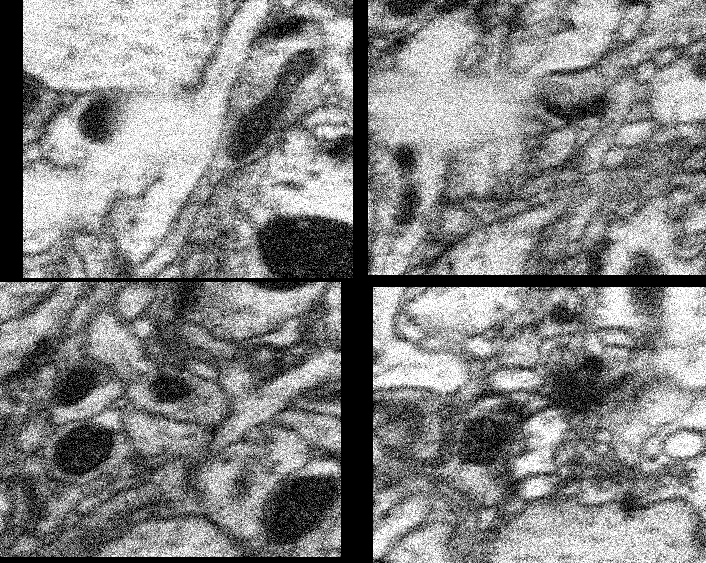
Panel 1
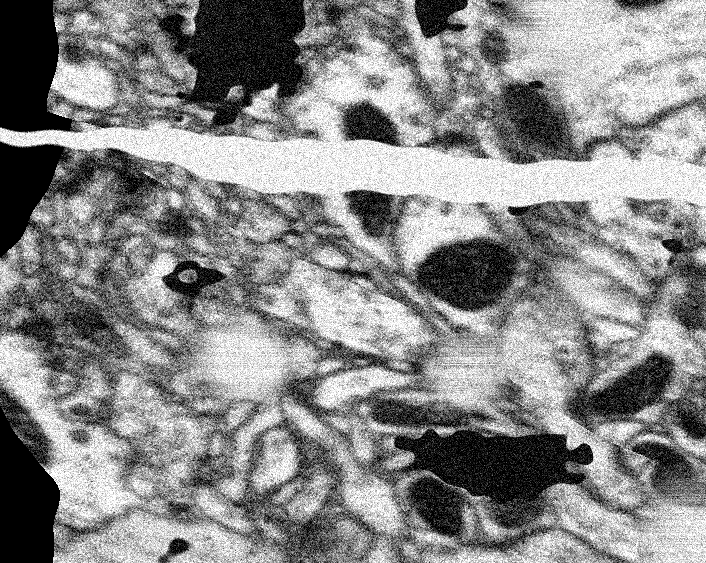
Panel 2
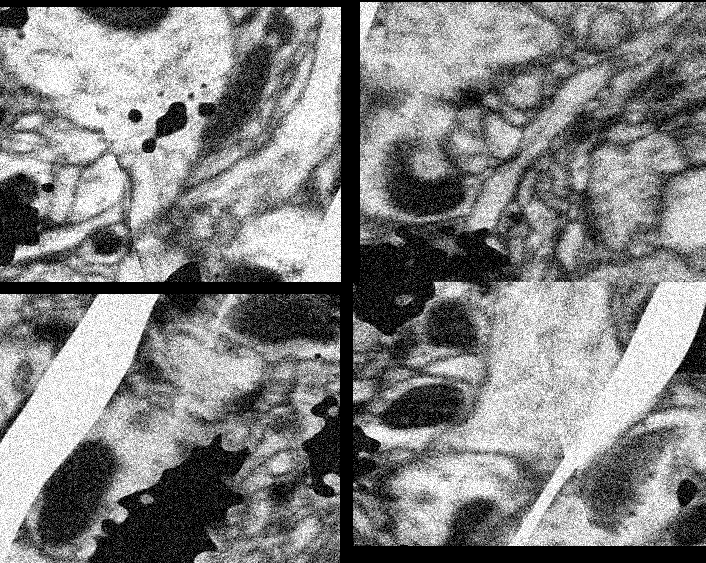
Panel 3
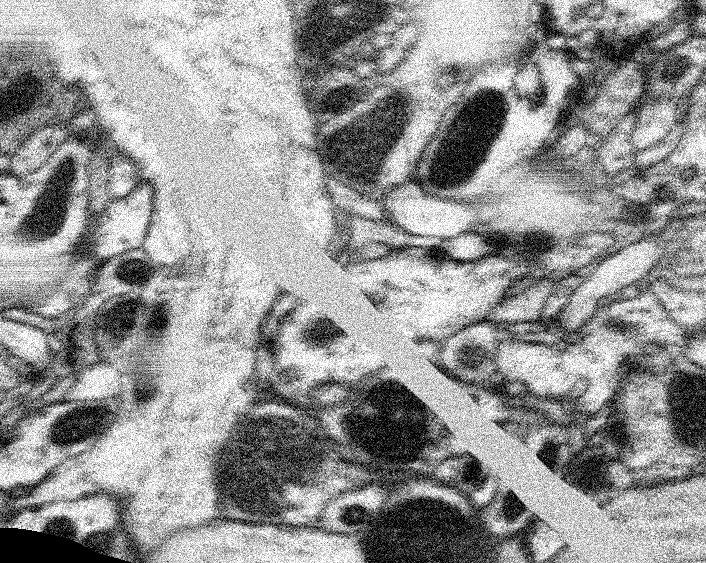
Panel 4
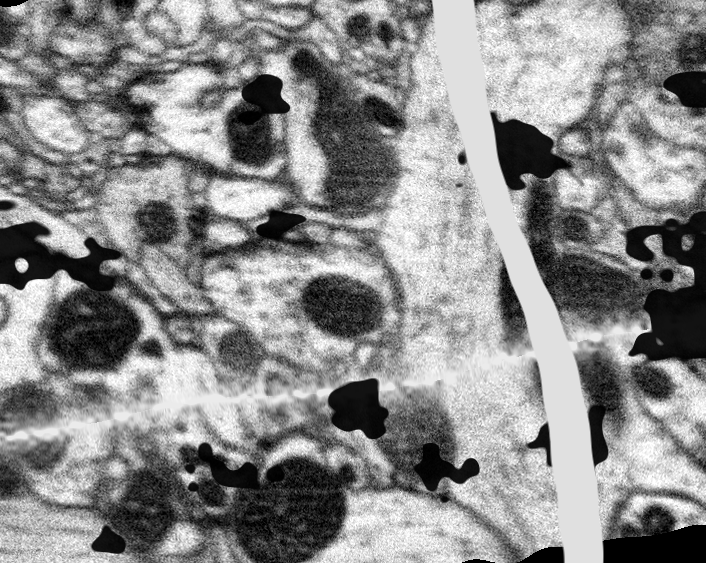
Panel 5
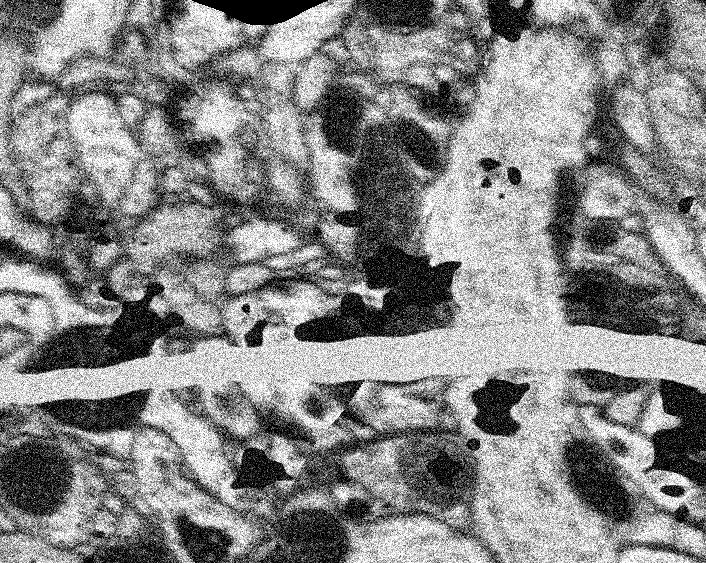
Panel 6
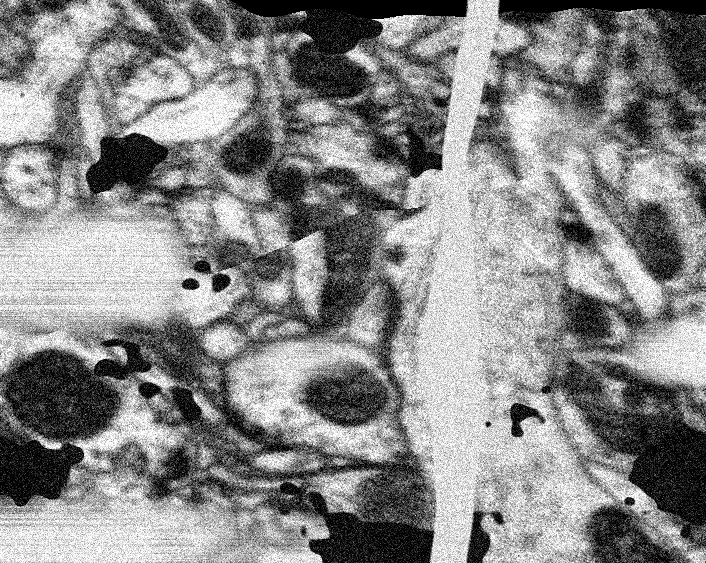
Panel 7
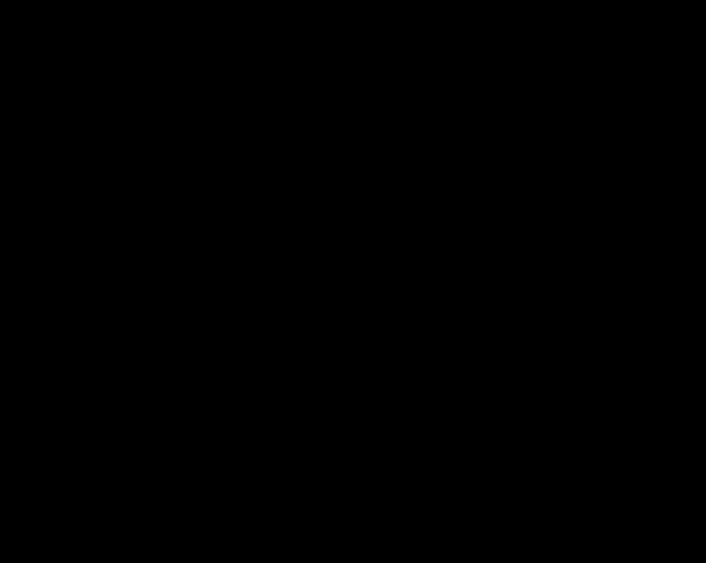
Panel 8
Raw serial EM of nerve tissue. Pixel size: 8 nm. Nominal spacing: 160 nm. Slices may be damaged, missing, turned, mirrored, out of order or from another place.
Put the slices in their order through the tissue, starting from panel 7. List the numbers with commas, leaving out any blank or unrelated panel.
7, 6, 5, 4, 3, 2, 1

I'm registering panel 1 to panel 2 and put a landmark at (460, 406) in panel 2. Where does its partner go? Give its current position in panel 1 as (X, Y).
(310, 385)

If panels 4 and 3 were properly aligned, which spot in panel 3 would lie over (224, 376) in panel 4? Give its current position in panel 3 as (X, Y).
(590, 377)

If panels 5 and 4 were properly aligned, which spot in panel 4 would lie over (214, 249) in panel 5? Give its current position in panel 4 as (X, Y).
(478, 269)

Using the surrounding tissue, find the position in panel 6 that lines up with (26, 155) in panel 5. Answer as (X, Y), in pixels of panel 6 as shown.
(63, 170)

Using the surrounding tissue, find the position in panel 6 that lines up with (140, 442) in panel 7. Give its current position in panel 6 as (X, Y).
(166, 432)

